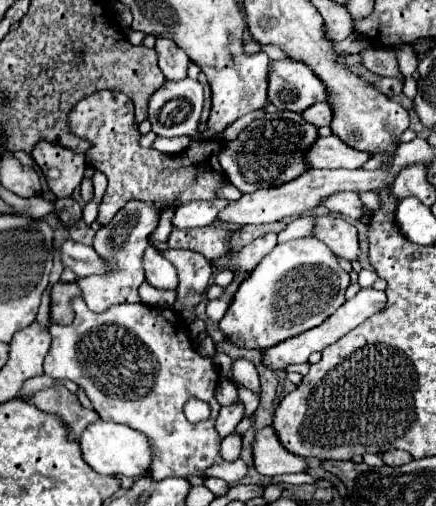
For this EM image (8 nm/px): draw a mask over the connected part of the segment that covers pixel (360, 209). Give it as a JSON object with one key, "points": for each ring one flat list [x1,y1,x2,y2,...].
{"points":[[336,192,328,196,328,200,324,200,324,206,332,212,350,216,354,220,360,220,364,214,364,204,356,192]]}

